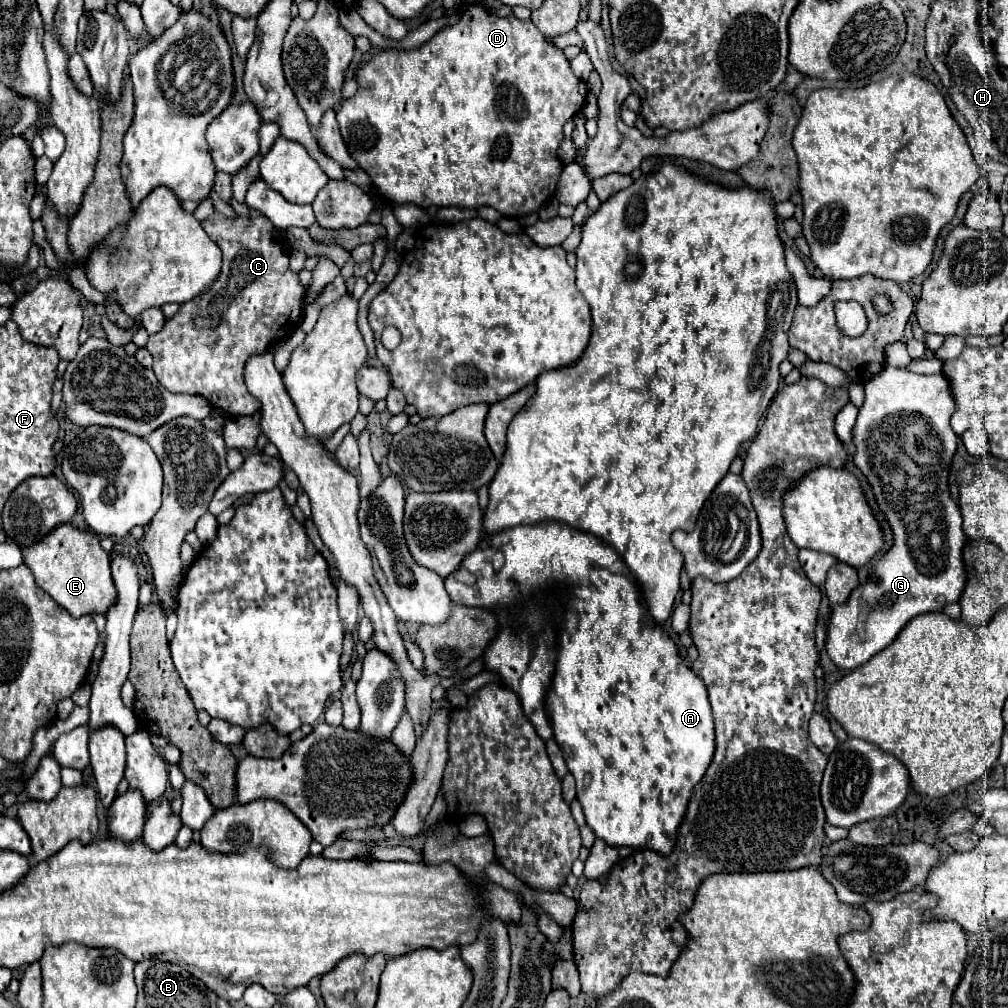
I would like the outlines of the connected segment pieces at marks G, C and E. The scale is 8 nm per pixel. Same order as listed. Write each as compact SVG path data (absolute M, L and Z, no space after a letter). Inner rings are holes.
M884 367L882 373L874 375L870 381L864 383L864 391L866 391L866 401L858 411L858 419L854 427L854 445L856 445L854 463L868 477L872 491L876 495L876 501L890 521L890 527L894 531L894 545L874 567L872 575L876 577L876 581L860 585L850 595L848 603L836 605L832 609L832 619L826 635L826 653L842 669L856 669L864 665L872 655L886 649L912 617L918 617L922 613L942 611L948 603L958 601L966 579L964 561L962 561L962 547L966 543L966 535L962 531L962 515L958 505L952 501L948 493L948 469L958 445L958 437L950 427L950 417L956 411L956 407L954 407L954 399L952 399L952 391L946 375L944 373L916 375L898 367ZM876 411L888 413L888 415L880 415L880 421L878 421L880 429L876 429ZM892 411L922 411L920 435L914 435L910 429L902 429L904 447L908 449L908 455L912 455L914 465L922 467L922 477L892 477Z
M260 211L236 215L234 221L222 213L212 213L202 221L202 227L222 249L220 275L208 291L182 305L172 319L167 319L162 331L150 335L146 349L154 357L152 371L156 379L168 391L202 395L216 411L234 417L252 415L260 409L260 403L246 389L244 365L254 353L266 351L274 341L288 337L300 325L306 287L290 269L290 253L276 237L274 225Z
M70 523L56 527L44 543L36 543L36 547L22 549L24 563L36 577L36 585L44 589L60 607L64 607L72 617L100 613L106 615L108 609L116 603L118 593L114 587L114 579L110 575L110 557L108 551L100 547L98 535L90 531L80 531Z

